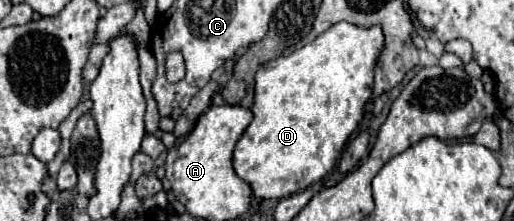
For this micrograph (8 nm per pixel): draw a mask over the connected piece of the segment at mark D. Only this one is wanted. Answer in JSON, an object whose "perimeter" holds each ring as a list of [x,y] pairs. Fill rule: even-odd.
{"perimeter":[[[341,21],[341,23],[335,23],[333,27],[329,27],[325,33],[321,33],[313,43],[293,51],[291,55],[271,59],[271,61],[267,61],[265,65],[259,67],[259,71],[255,75],[255,99],[253,99],[253,107],[251,107],[253,121],[245,129],[245,133],[241,135],[241,139],[235,145],[235,151],[233,151],[233,169],[251,187],[255,197],[261,197],[261,199],[283,199],[283,197],[289,197],[293,193],[305,191],[311,183],[321,181],[333,169],[333,165],[335,165],[337,157],[341,155],[349,135],[357,129],[359,121],[363,119],[363,105],[367,103],[367,99],[371,97],[371,91],[373,91],[373,67],[375,67],[377,55],[381,53],[381,47],[383,47],[383,33],[381,33],[379,27],[361,29],[361,27],[353,27],[351,23]]]}

